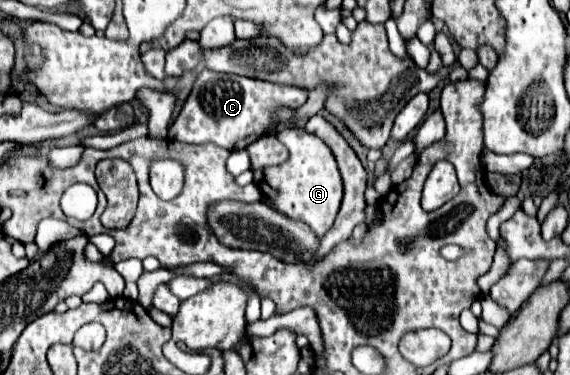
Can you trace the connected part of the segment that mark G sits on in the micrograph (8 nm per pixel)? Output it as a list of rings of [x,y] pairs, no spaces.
[[[286,126],[278,132],[278,140],[290,150],[290,158],[280,166],[268,166],[260,172],[254,172],[256,186],[260,192],[272,200],[274,210],[282,212],[292,220],[306,222],[320,238],[332,228],[342,202],[342,178],[336,166],[336,160],[314,134],[306,134],[304,128]]]

